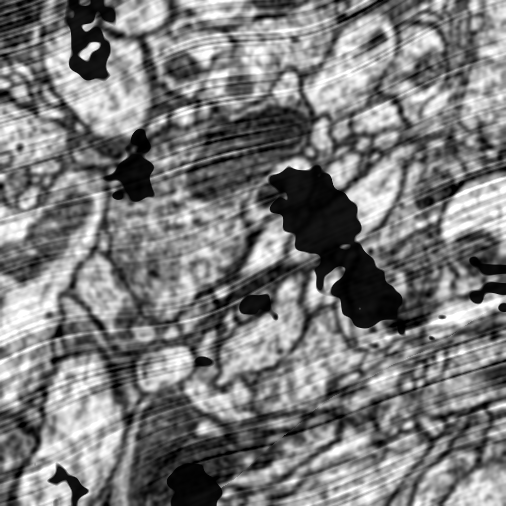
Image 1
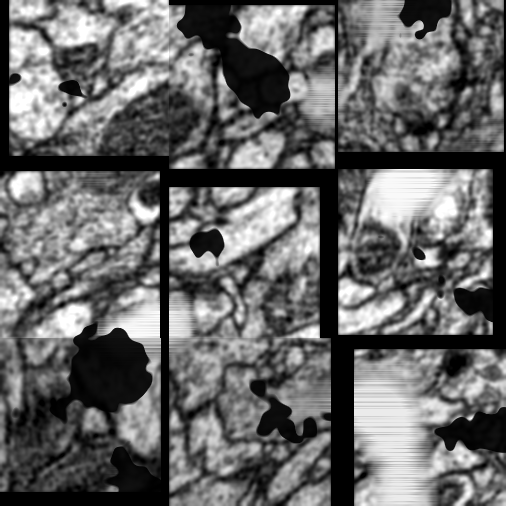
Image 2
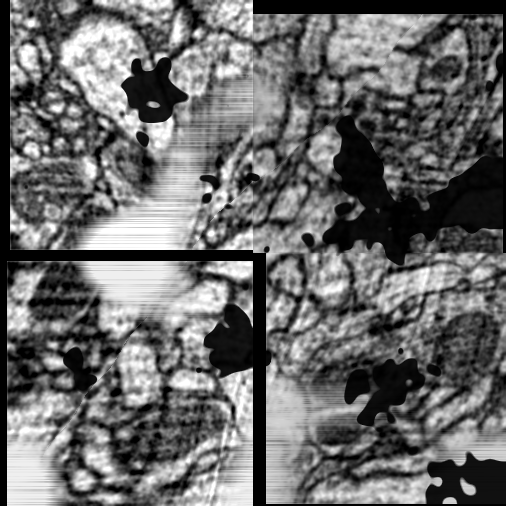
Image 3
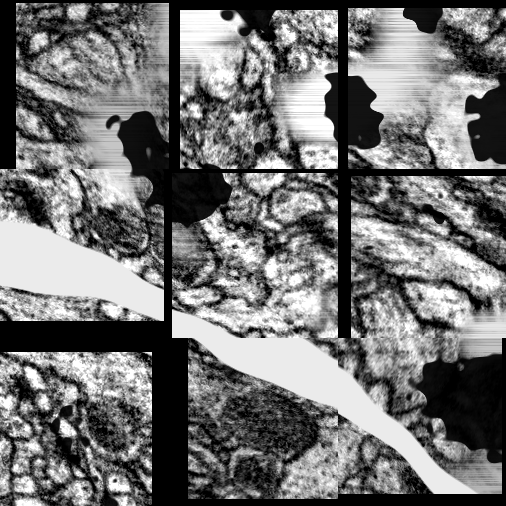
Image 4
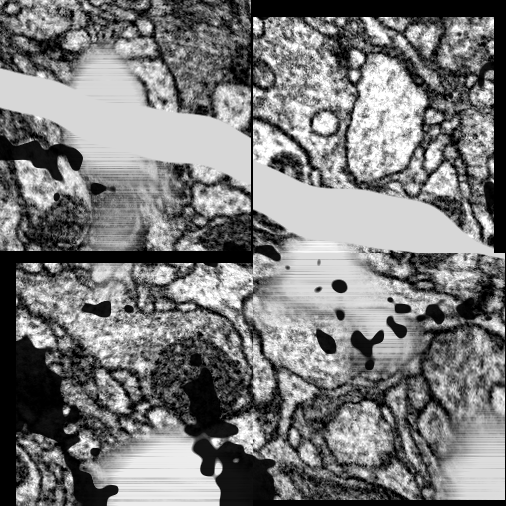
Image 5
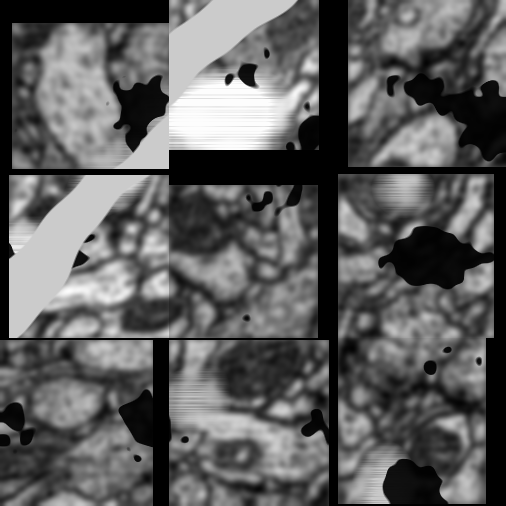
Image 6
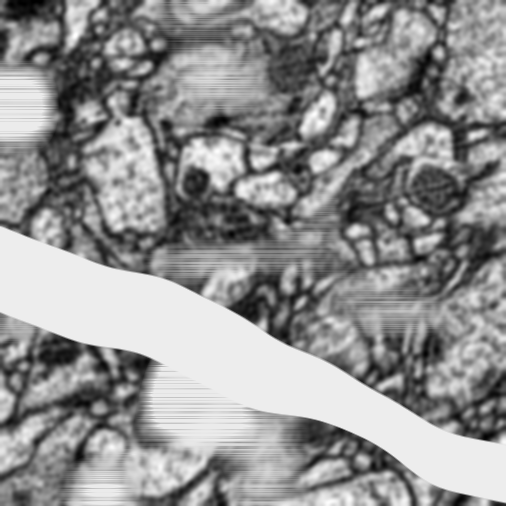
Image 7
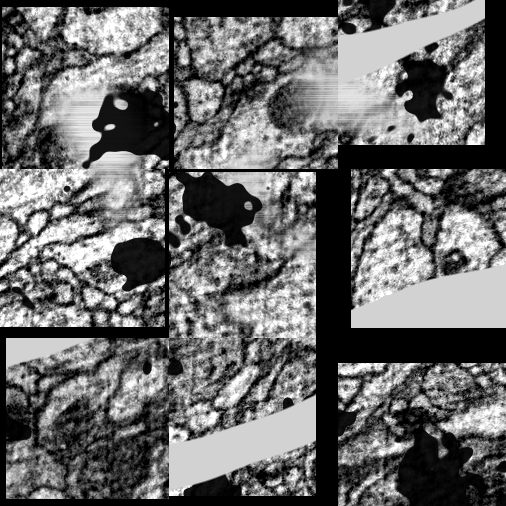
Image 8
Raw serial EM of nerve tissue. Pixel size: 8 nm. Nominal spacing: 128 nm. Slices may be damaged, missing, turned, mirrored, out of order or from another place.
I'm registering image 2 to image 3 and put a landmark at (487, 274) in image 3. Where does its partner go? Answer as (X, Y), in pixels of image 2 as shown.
(364, 322)

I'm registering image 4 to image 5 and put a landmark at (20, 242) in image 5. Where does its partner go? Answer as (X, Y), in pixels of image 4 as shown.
(82, 233)

